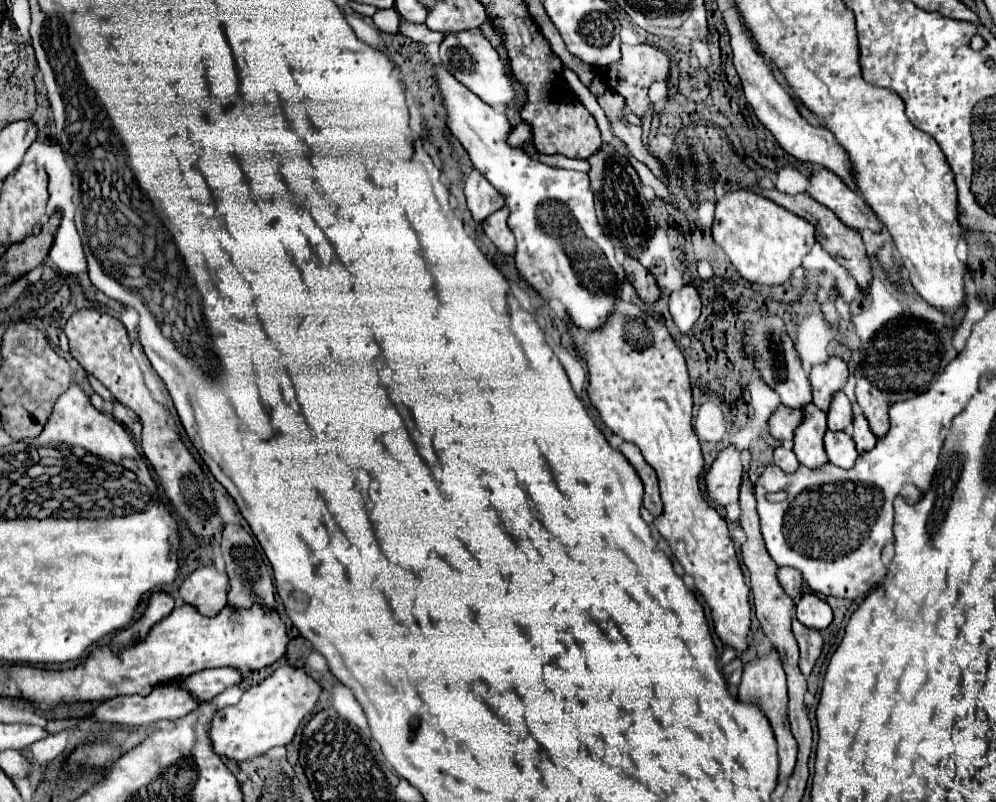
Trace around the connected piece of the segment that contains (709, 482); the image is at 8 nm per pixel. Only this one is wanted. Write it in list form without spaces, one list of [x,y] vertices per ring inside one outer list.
[[[728,446],[706,472],[706,486],[712,502],[720,506],[738,502],[744,474],[746,468],[742,464],[742,450],[738,450],[736,446]]]

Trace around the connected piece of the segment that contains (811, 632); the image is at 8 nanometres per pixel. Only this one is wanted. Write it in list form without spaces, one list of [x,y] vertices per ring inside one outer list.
[[[798,620],[792,622],[792,632],[800,646],[800,670],[804,676],[808,676],[822,652],[822,636],[814,628],[804,628],[804,624]]]

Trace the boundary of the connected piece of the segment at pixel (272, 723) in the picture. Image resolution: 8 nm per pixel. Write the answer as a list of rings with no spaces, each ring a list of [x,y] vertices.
[[[280,666],[266,680],[250,686],[236,706],[216,712],[212,720],[210,738],[216,754],[232,760],[250,760],[262,756],[274,746],[286,746],[294,740],[302,720],[318,704],[322,686],[302,668]]]

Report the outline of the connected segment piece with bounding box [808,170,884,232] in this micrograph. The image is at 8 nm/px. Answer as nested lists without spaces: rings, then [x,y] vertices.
[[[818,170],[810,178],[808,194],[820,202],[822,206],[830,208],[848,228],[854,230],[872,230],[882,232],[884,224],[878,216],[864,204],[862,196],[854,192],[850,186],[844,184],[840,176],[828,170]]]

